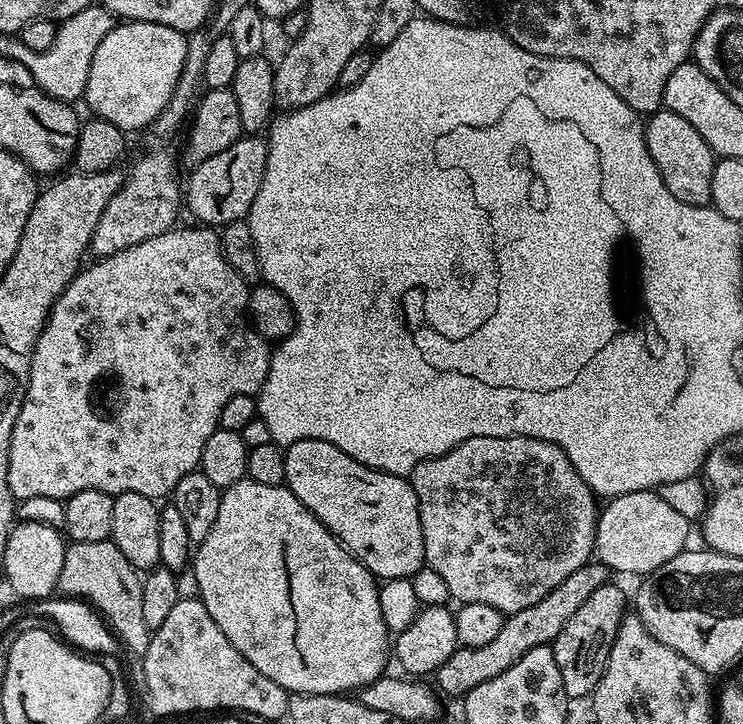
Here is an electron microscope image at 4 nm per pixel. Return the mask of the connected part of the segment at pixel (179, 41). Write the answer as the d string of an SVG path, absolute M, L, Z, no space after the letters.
M141 20L117 23L94 50L83 99L88 100L99 119L118 126L126 134L147 129L162 114L162 106L170 102L170 94L174 94L178 74L182 74L186 62L187 45L187 35L170 26Z

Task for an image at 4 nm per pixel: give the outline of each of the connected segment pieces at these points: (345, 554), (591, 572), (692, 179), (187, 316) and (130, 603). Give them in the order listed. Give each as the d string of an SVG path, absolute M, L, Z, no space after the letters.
M245 478L234 482L234 486L223 489L218 502L218 515L214 518L214 527L195 549L190 572L196 575L196 588L200 591L197 592L198 599L206 606L210 618L218 622L222 634L226 634L226 638L230 638L233 646L250 663L258 666L258 670L262 670L262 674L266 674L270 682L278 682L278 686L285 688L289 694L297 692L305 692L307 696L352 694L361 688L367 688L369 684L385 675L384 663L390 660L390 633L386 622L382 622L382 610L378 606L380 589L377 577L373 576L370 570L366 570L362 562L355 560L339 538L330 530L326 530L320 519L310 514L310 510L306 510L306 506L302 506L302 502L298 502L298 498L294 498L294 494L284 484L262 486L262 482Z
M589 562L582 565L574 570L574 574L570 574L570 578L566 578L566 582L562 582L562 586L554 586L546 598L534 602L534 606L526 606L526 610L511 613L505 619L502 630L498 630L498 635L486 642L486 646L457 647L456 652L450 654L450 658L446 658L446 662L442 662L442 666L434 673L435 687L445 697L463 698L467 692L474 690L474 686L490 682L490 678L498 678L498 674L502 674L502 670L510 670L510 666L514 666L514 662L518 662L526 650L534 650L534 646L543 644L551 645L558 634L562 634L562 626L570 622L570 614L576 613L578 606L582 606L582 602L586 602L586 598L590 598L598 586L609 583L609 580L610 569L604 564Z
M667 110L651 113L644 124L644 141L650 150L650 158L654 158L654 166L658 166L658 174L662 174L662 182L666 182L666 190L670 190L670 194L674 194L678 202L690 206L711 205L710 178L714 174L718 157L706 142L706 138L702 138L702 134L698 134L698 130L694 130L694 126L686 122L686 118L678 118L678 114Z
M173 226L154 238L126 246L126 250L118 250L118 254L99 257L92 262L96 264L89 268L88 265L81 267L76 277L64 287L63 294L54 302L52 312L32 351L28 389L22 410L18 410L18 422L14 422L14 434L10 438L8 481L12 496L17 502L39 496L65 501L78 494L78 490L102 490L109 492L111 496L133 492L146 494L152 500L159 501L160 496L167 497L171 494L178 482L186 478L186 474L199 469L202 446L206 446L206 438L210 438L210 434L214 434L220 427L222 406L226 406L226 402L230 402L230 398L238 394L256 396L266 382L272 353L269 341L261 338L256 329L249 326L250 321L246 315L249 285L237 274L234 266L226 262L220 237L211 227L180 227Z
M112 539L69 543L65 547L59 591L65 597L87 601L94 607L115 633L119 643L125 649L128 647L136 658L143 658L152 641L152 632L142 615L143 585L141 573L134 566L130 566L130 562L126 562L126 554L118 550Z

